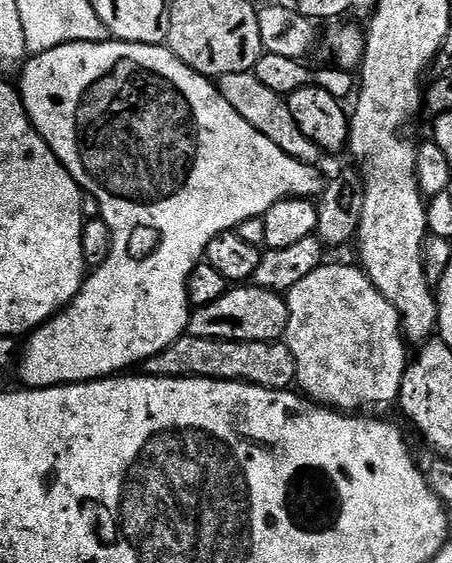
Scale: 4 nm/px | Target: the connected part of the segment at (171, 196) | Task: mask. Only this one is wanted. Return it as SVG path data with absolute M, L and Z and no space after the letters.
M112 38L95 42L75 42L74 44L60 44L46 52L38 52L30 55L24 61L21 72L21 84L19 91L21 101L25 107L29 121L33 129L41 135L51 146L51 150L59 158L59 162L73 175L73 180L86 192L95 195L101 207L100 219L107 222L107 226L113 231L113 246L107 262L103 266L92 269L86 275L85 285L68 308L52 316L47 323L33 329L29 340L29 353L22 355L21 380L26 389L31 388L55 388L59 384L84 384L91 380L103 380L110 376L124 373L132 364L144 365L152 356L158 356L167 346L171 346L180 336L186 335L191 305L189 302L189 276L195 270L195 266L202 263L205 251L215 238L224 232L237 229L247 218L256 216L264 217L275 202L290 198L317 198L325 191L326 177L321 177L321 168L312 164L304 164L279 150L271 138L263 138L247 118L243 118L223 98L223 94L217 90L217 85L210 77L201 76L191 66L187 66L169 49L168 46L159 44L132 44Z

